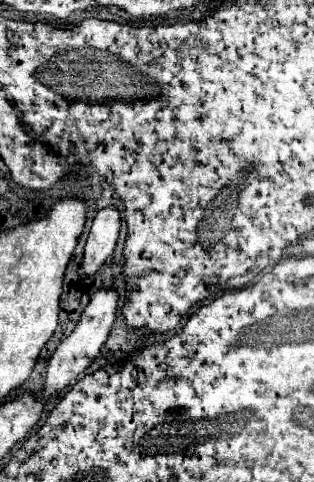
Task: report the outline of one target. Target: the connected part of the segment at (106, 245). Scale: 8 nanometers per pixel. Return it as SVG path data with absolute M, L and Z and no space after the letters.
M114 207L98 211L98 215L92 221L88 239L86 239L84 257L78 267L80 271L78 281L84 281L90 275L94 275L106 263L106 259L112 257L118 231L120 231L120 213Z

